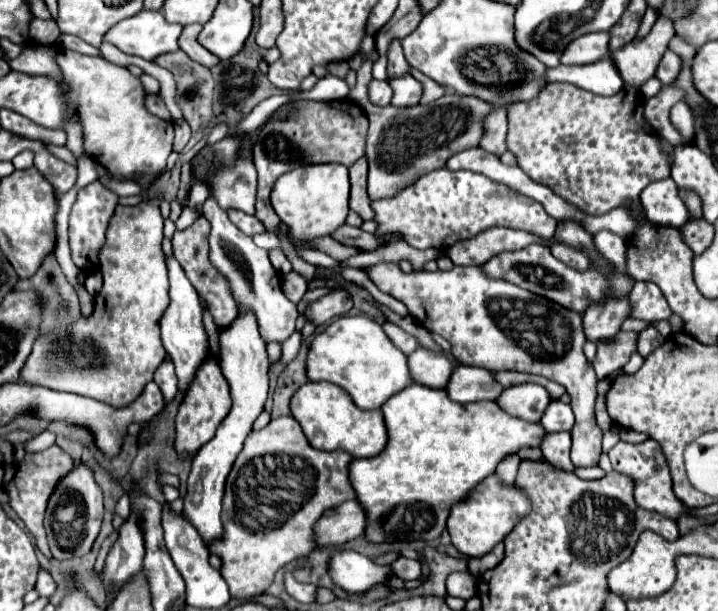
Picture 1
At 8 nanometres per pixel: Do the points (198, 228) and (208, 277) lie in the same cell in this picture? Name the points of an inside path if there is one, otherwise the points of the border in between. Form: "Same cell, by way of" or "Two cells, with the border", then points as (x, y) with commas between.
Same cell, by way of (207, 268)

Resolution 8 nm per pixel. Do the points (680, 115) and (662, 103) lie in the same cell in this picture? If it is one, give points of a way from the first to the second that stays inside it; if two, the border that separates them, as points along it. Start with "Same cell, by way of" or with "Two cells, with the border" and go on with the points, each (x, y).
Two cells, with the border (682, 143), (680, 132), (677, 132), (677, 129), (674, 127), (674, 125), (672, 125), (669, 116), (672, 107), (676, 103), (685, 100)

